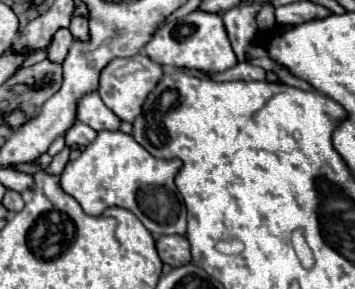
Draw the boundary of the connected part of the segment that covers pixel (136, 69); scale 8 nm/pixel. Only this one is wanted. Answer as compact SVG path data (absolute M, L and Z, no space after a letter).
M136 54L134 58L116 58L112 60L100 76L100 98L102 102L120 118L126 122L134 122L134 118L142 112L142 102L146 100L146 96L150 94L150 90L154 90L154 86L160 82L164 70L158 62L150 60L144 54Z

